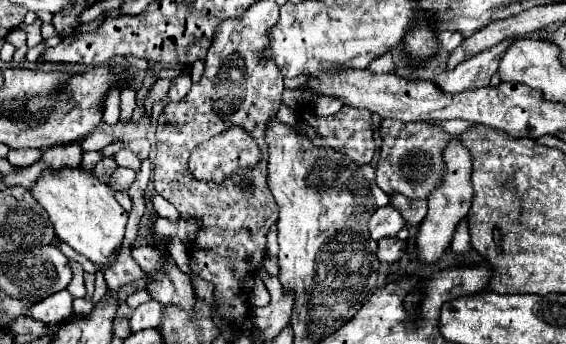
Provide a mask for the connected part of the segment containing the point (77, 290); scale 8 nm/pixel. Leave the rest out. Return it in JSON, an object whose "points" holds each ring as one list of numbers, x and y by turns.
{"points":[[69,259,69,265,71,265,71,271,73,271,73,281,69,283,67,291,71,291,73,297,85,297,86,288,84,284,84,270,75,259]]}

